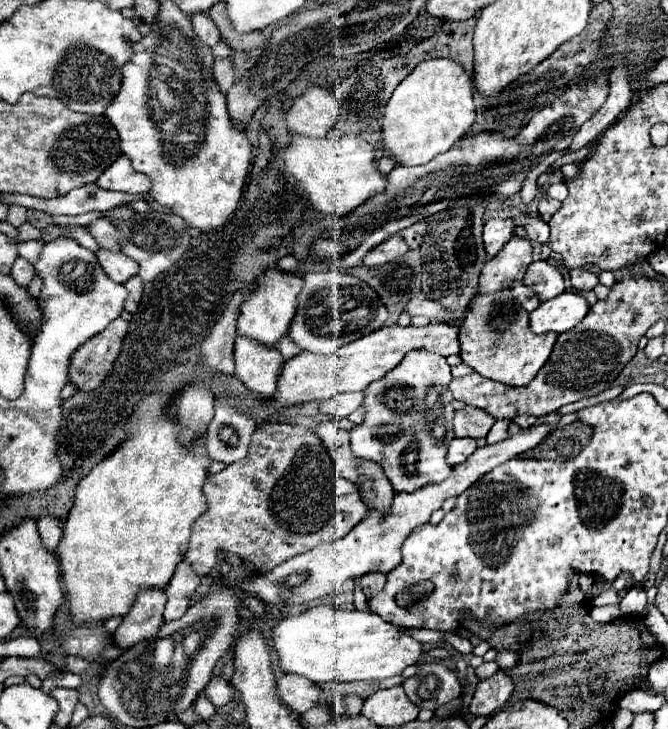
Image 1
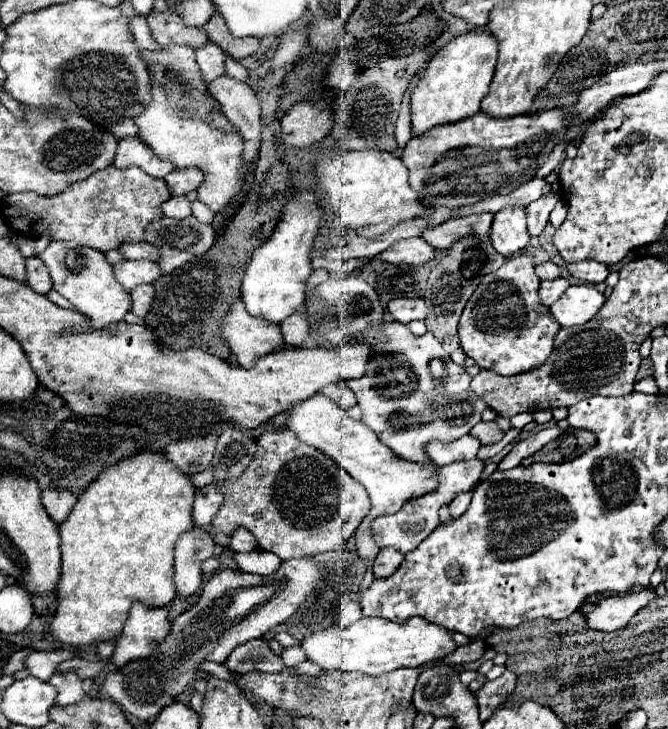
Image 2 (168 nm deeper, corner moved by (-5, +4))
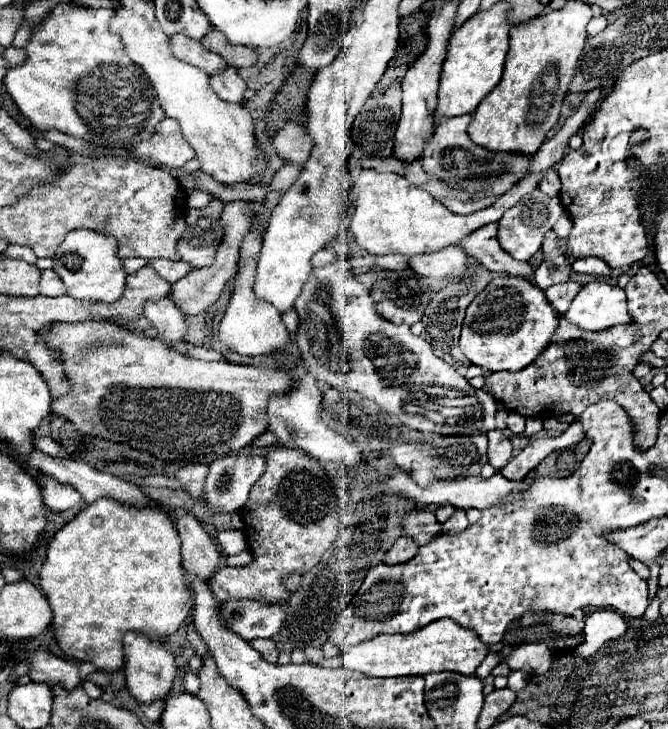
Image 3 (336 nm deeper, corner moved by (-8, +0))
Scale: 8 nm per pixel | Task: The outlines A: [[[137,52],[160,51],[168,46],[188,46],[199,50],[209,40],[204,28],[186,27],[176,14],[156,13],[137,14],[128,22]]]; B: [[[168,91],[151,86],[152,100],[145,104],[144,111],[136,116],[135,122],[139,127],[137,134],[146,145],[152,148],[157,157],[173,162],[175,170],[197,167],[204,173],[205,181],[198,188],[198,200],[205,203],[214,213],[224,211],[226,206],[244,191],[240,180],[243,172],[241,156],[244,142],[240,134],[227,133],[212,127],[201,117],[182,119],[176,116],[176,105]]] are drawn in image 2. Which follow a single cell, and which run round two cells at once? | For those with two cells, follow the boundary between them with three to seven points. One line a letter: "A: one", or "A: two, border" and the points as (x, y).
A: two, border (147, 15), (146, 20), (151, 30), (151, 35), (162, 48)
B: one

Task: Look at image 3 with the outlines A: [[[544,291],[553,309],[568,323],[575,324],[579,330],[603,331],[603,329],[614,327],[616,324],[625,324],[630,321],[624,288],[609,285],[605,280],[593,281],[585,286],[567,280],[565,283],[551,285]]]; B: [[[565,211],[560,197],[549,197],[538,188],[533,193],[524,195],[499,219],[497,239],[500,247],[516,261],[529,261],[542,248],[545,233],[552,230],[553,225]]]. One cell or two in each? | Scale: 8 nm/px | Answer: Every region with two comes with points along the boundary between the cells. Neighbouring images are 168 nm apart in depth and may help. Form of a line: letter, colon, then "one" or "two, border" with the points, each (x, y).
A: two, border (582, 286), (570, 301), (567, 310), (562, 316)
B: one

